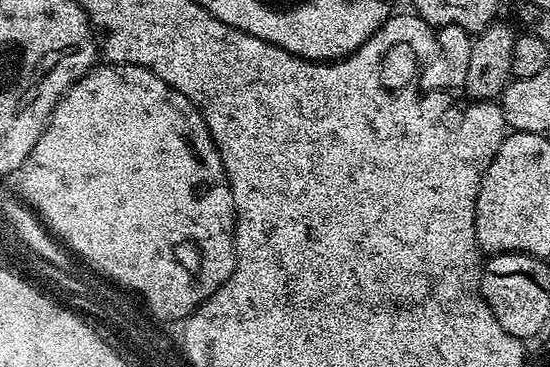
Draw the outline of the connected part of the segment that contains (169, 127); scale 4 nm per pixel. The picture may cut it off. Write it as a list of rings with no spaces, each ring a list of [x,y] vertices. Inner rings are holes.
[[[98,64],[94,69],[90,70],[82,77],[70,91],[68,91],[61,100],[56,104],[56,108],[50,113],[50,122],[46,125],[46,131],[40,136],[40,149],[34,150],[33,156],[26,161],[26,175],[22,177],[22,187],[32,201],[36,212],[40,212],[44,216],[44,220],[48,220],[52,224],[52,229],[58,231],[58,237],[73,252],[80,252],[86,260],[98,262],[98,267],[107,270],[114,278],[122,278],[124,284],[130,286],[138,286],[138,290],[142,294],[146,294],[146,299],[151,302],[155,309],[160,312],[176,316],[185,309],[197,308],[201,302],[208,300],[208,296],[212,296],[212,292],[216,292],[216,288],[220,288],[220,284],[224,284],[224,280],[228,280],[228,276],[232,276],[234,271],[234,201],[232,200],[232,192],[230,185],[226,179],[224,172],[224,164],[218,155],[216,144],[212,140],[212,136],[208,132],[208,128],[204,124],[202,114],[188,100],[188,96],[184,96],[176,88],[172,88],[164,80],[160,80],[160,76],[156,76],[152,71],[144,69],[142,66],[131,66],[129,64]]]

